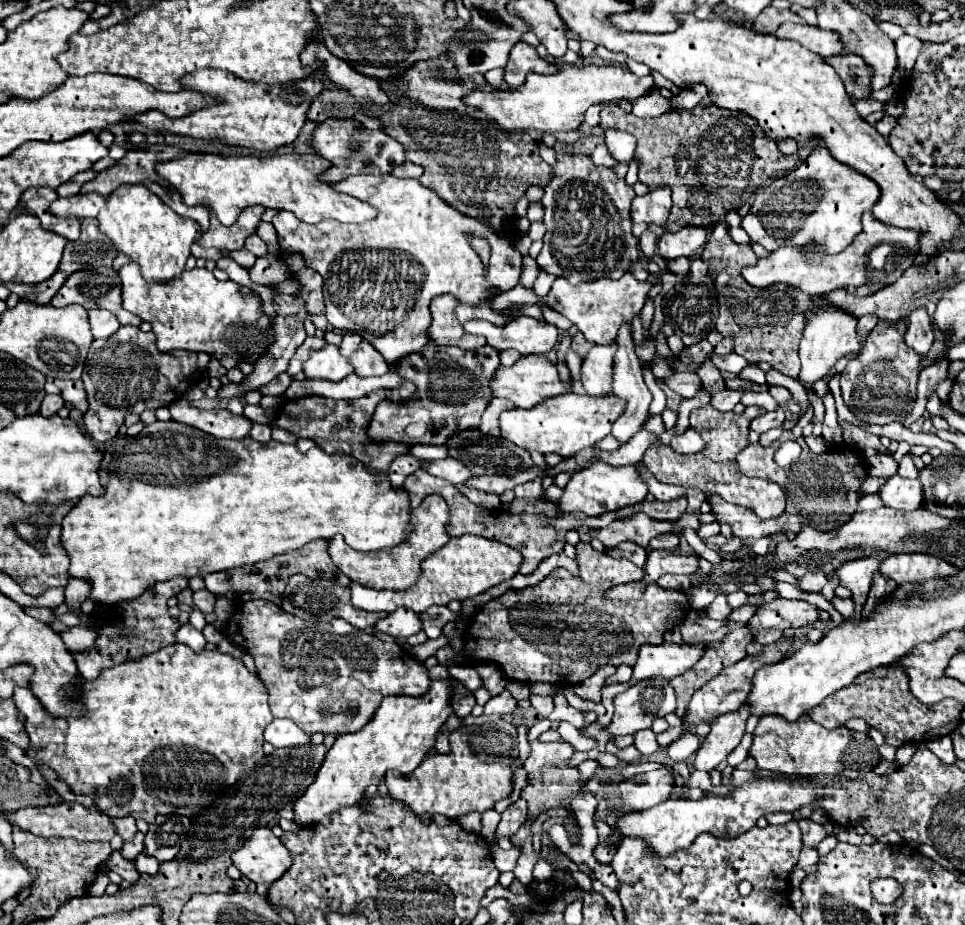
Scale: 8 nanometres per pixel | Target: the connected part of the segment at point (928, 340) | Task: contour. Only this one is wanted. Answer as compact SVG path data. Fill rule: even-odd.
M916 308L908 316L906 324L908 324L908 330L904 334L906 344L910 344L910 348L914 348L916 352L926 354L934 342L934 332L930 326L930 318L928 318L926 308Z

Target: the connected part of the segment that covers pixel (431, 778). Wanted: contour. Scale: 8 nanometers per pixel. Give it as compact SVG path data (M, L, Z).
M468 726L458 728L452 732L452 752L448 756L442 754L428 754L422 764L412 774L398 774L398 772L386 772L386 786L390 790L390 796L396 800L402 800L414 814L442 814L446 818L460 818L470 812L486 812L494 806L496 800L502 800L512 794L512 770L510 762L512 756L508 756L508 750L516 750L518 740L514 734L504 730L486 730L482 726Z

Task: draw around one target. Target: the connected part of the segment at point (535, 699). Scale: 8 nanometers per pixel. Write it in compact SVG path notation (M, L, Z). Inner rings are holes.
M530 696L532 706L538 710L540 716L550 716L550 712L554 710L554 700L552 698L544 698L544 696Z

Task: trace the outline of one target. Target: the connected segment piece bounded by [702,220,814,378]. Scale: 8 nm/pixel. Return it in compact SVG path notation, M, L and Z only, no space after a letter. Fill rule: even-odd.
M720 220L714 226L710 240L702 250L702 258L708 258L710 274L714 278L714 286L718 292L720 316L716 320L716 330L724 338L734 336L734 352L744 356L750 364L768 362L772 368L780 370L782 374L796 378L800 368L798 342L802 338L806 310L812 308L814 298L804 292L780 286L754 288L746 284L746 280L742 280L742 268L748 266L746 258L758 258L758 256L752 252L750 244L736 244L730 238L728 228L730 224L726 220Z

